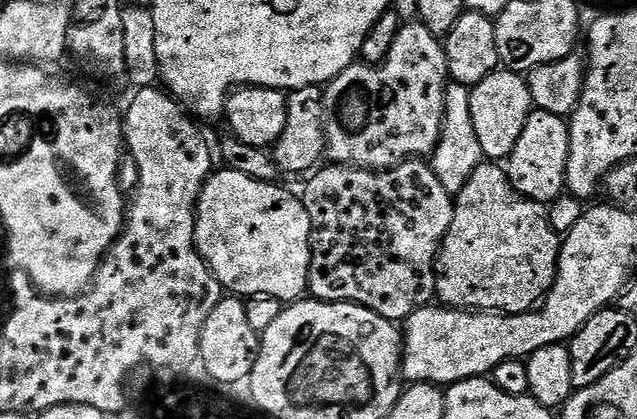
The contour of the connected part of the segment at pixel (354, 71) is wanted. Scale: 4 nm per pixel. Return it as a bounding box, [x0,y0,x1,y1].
[323,19,449,169]

